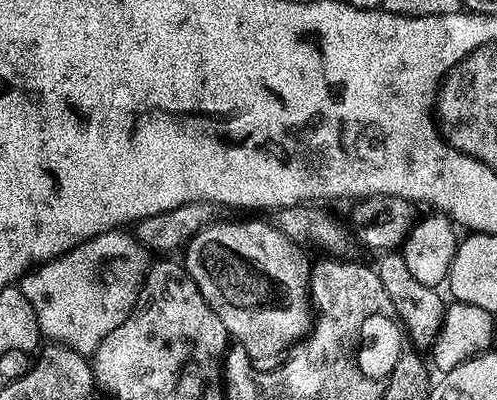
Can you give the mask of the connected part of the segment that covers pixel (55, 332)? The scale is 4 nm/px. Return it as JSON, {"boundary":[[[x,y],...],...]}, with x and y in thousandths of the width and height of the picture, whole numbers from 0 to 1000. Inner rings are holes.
{"boundary":[[[235,575],[197,585],[113,650],[54,680],[36,718],[52,755],[68,765],[82,843],[183,893],[205,845],[262,795],[302,668],[298,640],[300,623],[264,578]]]}

